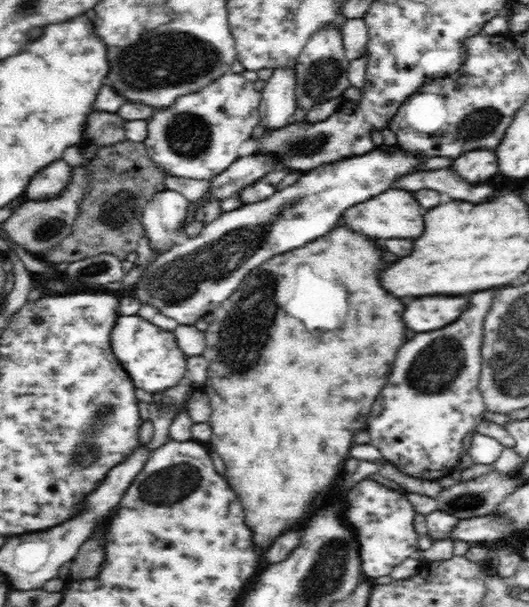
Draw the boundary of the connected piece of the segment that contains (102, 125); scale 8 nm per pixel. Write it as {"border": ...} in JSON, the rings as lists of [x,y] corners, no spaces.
{"border":[[[91,111],[86,115],[83,137],[99,148],[125,142],[125,120],[117,113]]]}

